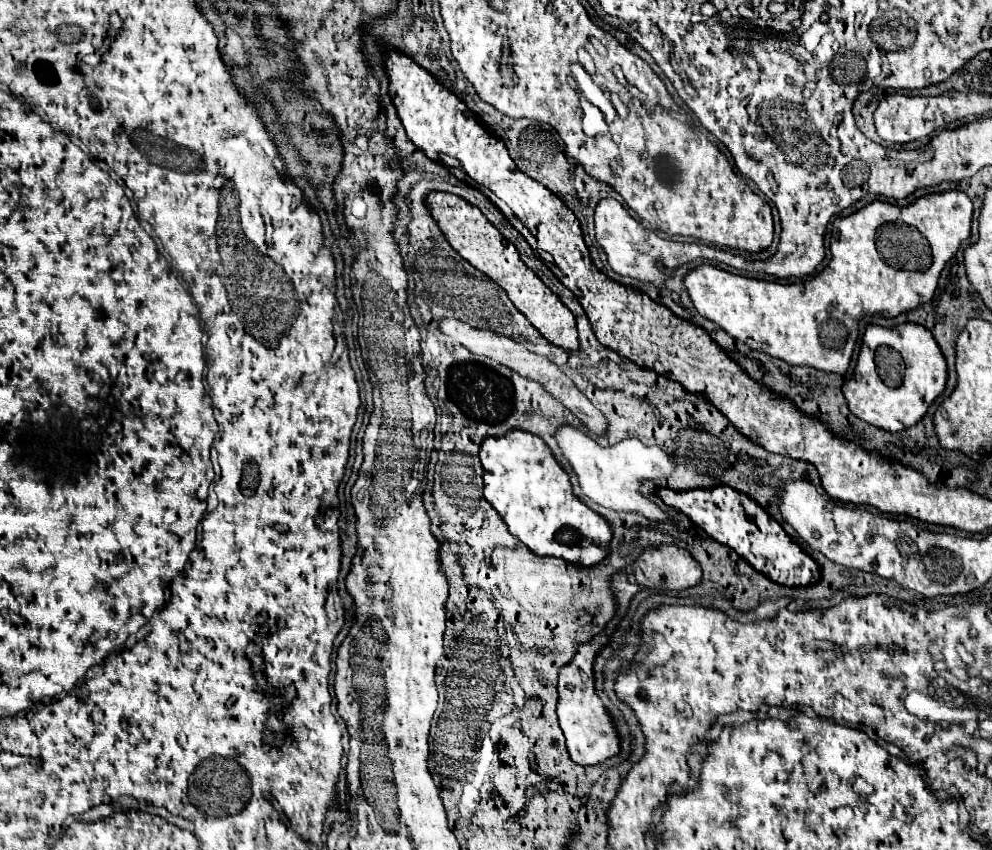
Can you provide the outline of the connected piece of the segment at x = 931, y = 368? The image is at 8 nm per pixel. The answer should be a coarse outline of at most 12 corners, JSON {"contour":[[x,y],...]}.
{"contour":[[867,325],[853,415],[897,433],[945,389],[931,331]]}

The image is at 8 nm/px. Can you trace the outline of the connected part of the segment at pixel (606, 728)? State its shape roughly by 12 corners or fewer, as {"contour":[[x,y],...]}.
{"contour":[[591,667],[559,675],[557,715],[579,765],[619,753]]}

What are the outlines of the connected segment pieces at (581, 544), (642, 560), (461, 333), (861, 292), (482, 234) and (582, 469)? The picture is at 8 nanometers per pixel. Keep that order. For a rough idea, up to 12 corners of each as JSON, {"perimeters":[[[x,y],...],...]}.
{"perimeters":[[[533,433],[479,447],[485,499],[533,553],[585,567],[611,527]],[[677,545],[645,547],[633,583],[687,589],[701,581],[693,555]],[[455,317],[439,331],[543,383],[589,431],[607,419],[555,363],[515,339]],[[959,189],[833,221],[807,281],[703,263],[695,309],[843,375],[859,319],[929,301],[971,235]],[[425,197],[449,245],[503,287],[547,341],[579,347],[573,313],[475,205]],[[573,425],[557,439],[581,493],[615,511],[671,519],[639,491],[673,471],[659,447],[611,447]]]}

